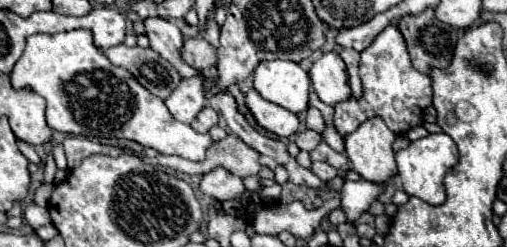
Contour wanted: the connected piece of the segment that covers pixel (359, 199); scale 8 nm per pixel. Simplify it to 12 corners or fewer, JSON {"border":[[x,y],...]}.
{"border":[[345,181],[341,209],[347,223],[383,193],[385,183]]}

